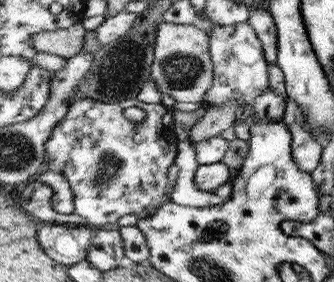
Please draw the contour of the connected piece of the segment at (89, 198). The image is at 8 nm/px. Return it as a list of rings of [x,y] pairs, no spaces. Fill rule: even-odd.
[[[93,98],[76,100],[66,118],[60,122],[47,144],[47,162],[50,170],[65,175],[75,193],[75,211],[61,214],[54,210],[40,210],[40,198],[26,198],[22,196],[22,204],[28,212],[38,216],[44,224],[62,224],[70,226],[90,225],[96,228],[116,227],[118,220],[137,214],[142,219],[154,218],[161,208],[173,201],[170,196],[142,196],[142,194],[168,194],[168,176],[172,166],[179,157],[179,134],[176,132],[176,112],[169,103],[147,103],[139,98],[123,100],[122,102],[102,102]],[[139,106],[148,111],[144,122],[132,122],[126,116],[126,110]]]

